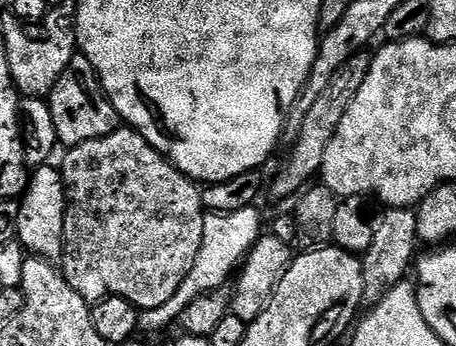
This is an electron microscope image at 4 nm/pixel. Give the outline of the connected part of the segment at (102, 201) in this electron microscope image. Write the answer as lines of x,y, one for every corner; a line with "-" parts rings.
120,126
113,134
105,138
93,138
93,142
81,142
81,146
70,149
65,158
63,173
63,189
67,195
67,209
65,210
65,222
63,223
63,254
61,257
61,271
63,277
85,298
88,302
104,300
110,296
125,298
133,302
141,310
153,306
163,306
173,294
177,294
178,287
185,281
186,275
193,270
193,264
197,260
198,251
201,250
202,226
205,209
203,206
203,193
200,185
189,179
181,170
168,162
167,158
160,154
141,133
136,132
130,126

